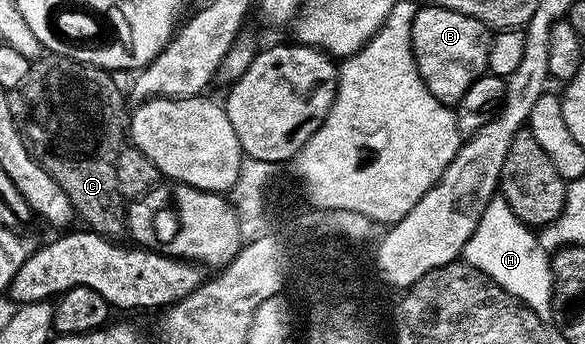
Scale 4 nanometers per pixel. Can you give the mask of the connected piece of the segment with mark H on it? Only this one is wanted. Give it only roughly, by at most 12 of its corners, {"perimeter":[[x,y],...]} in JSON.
{"perimeter":[[502,197],[462,258],[551,319],[553,276],[538,234]]}

